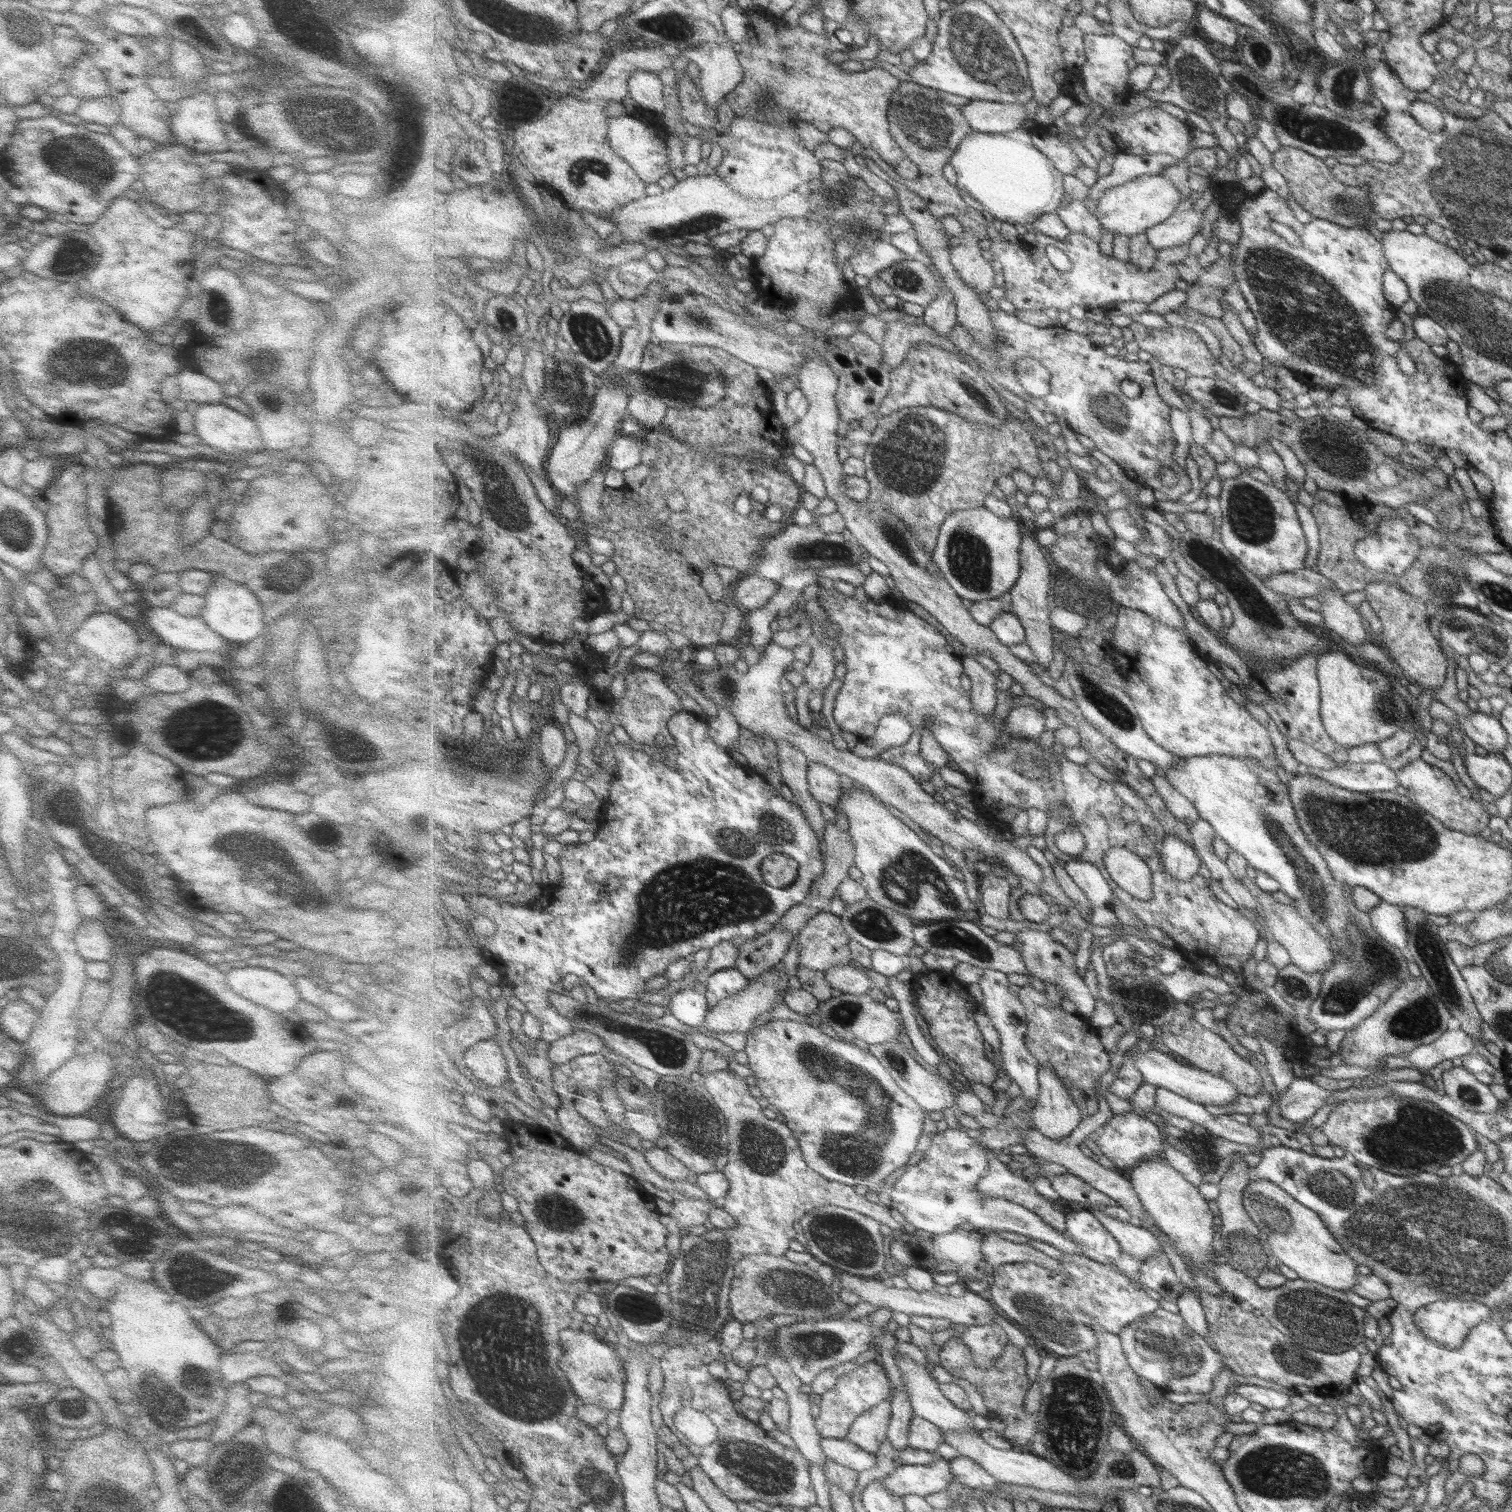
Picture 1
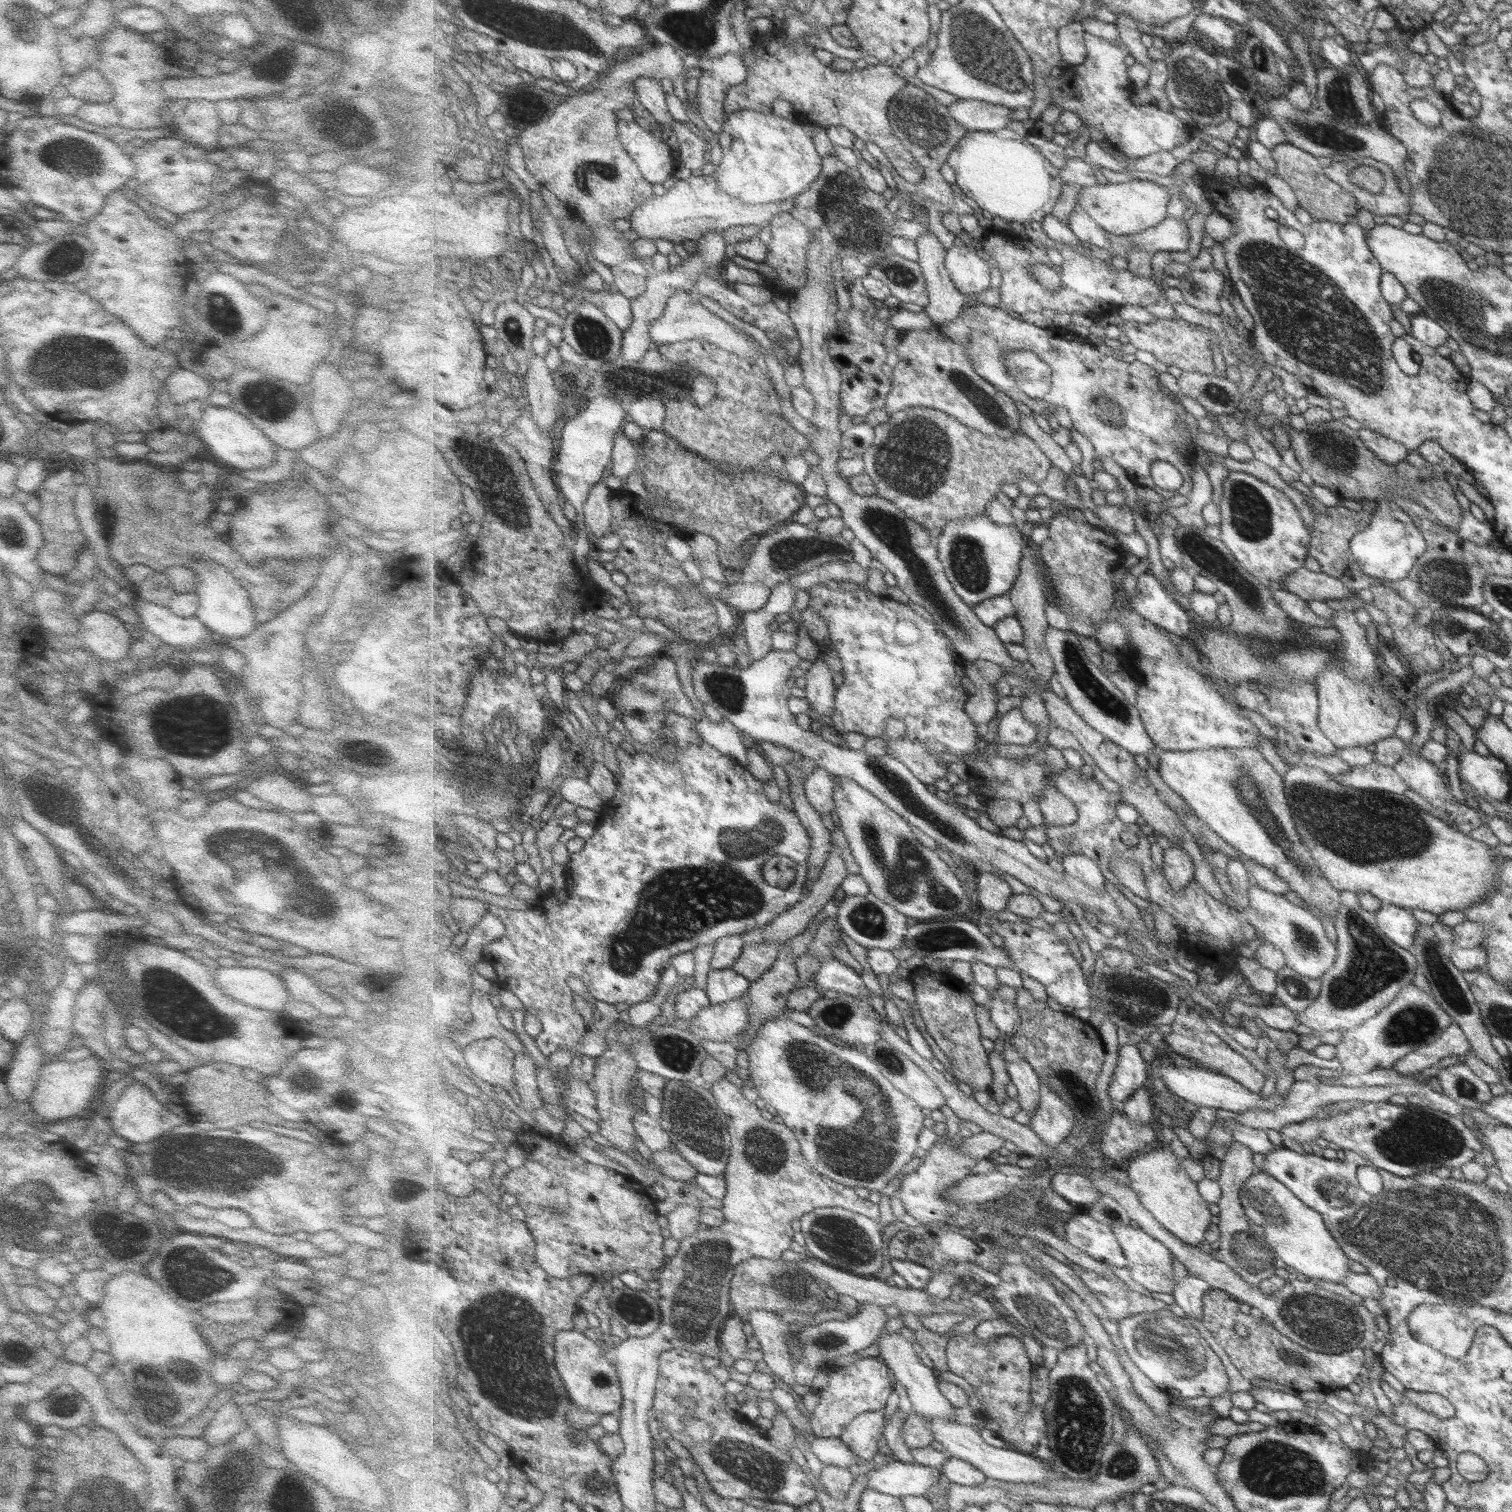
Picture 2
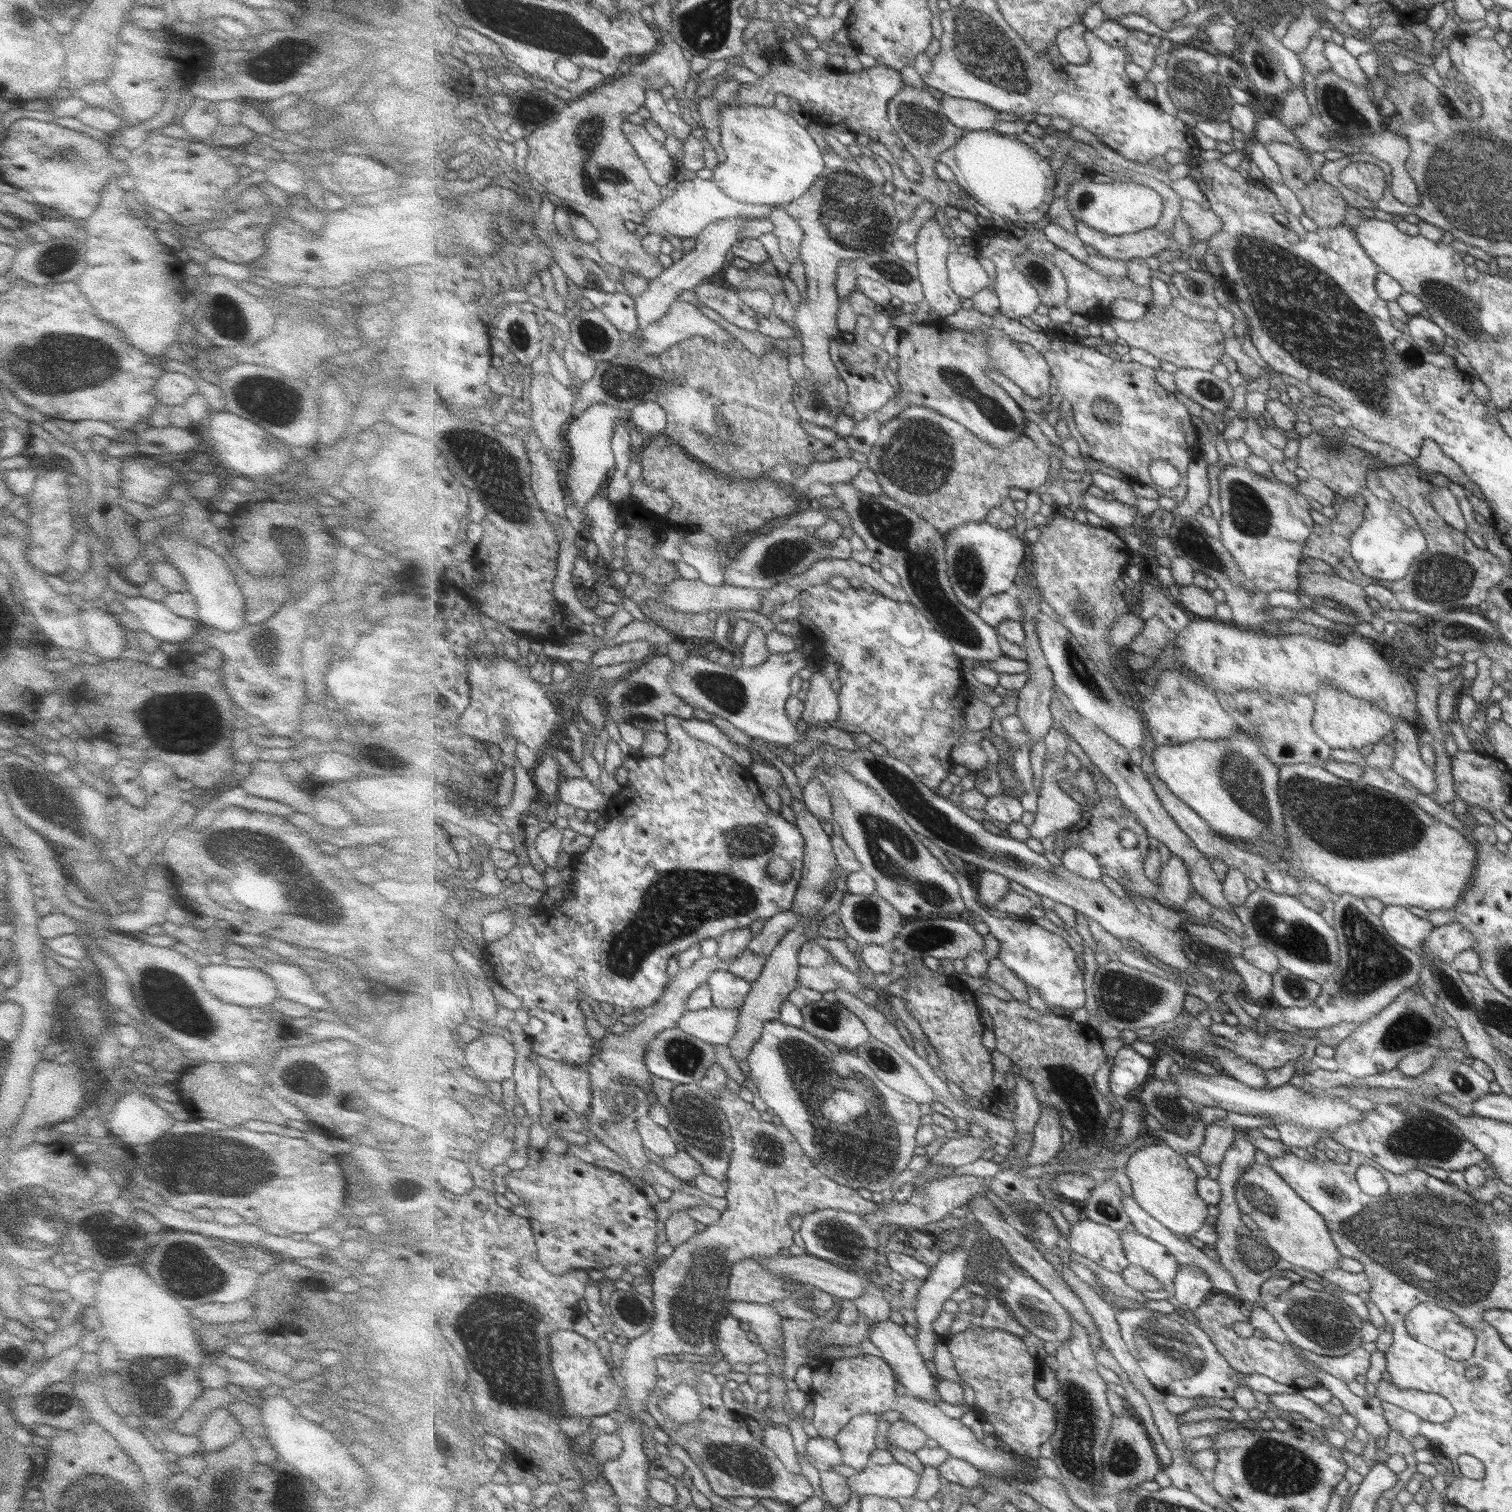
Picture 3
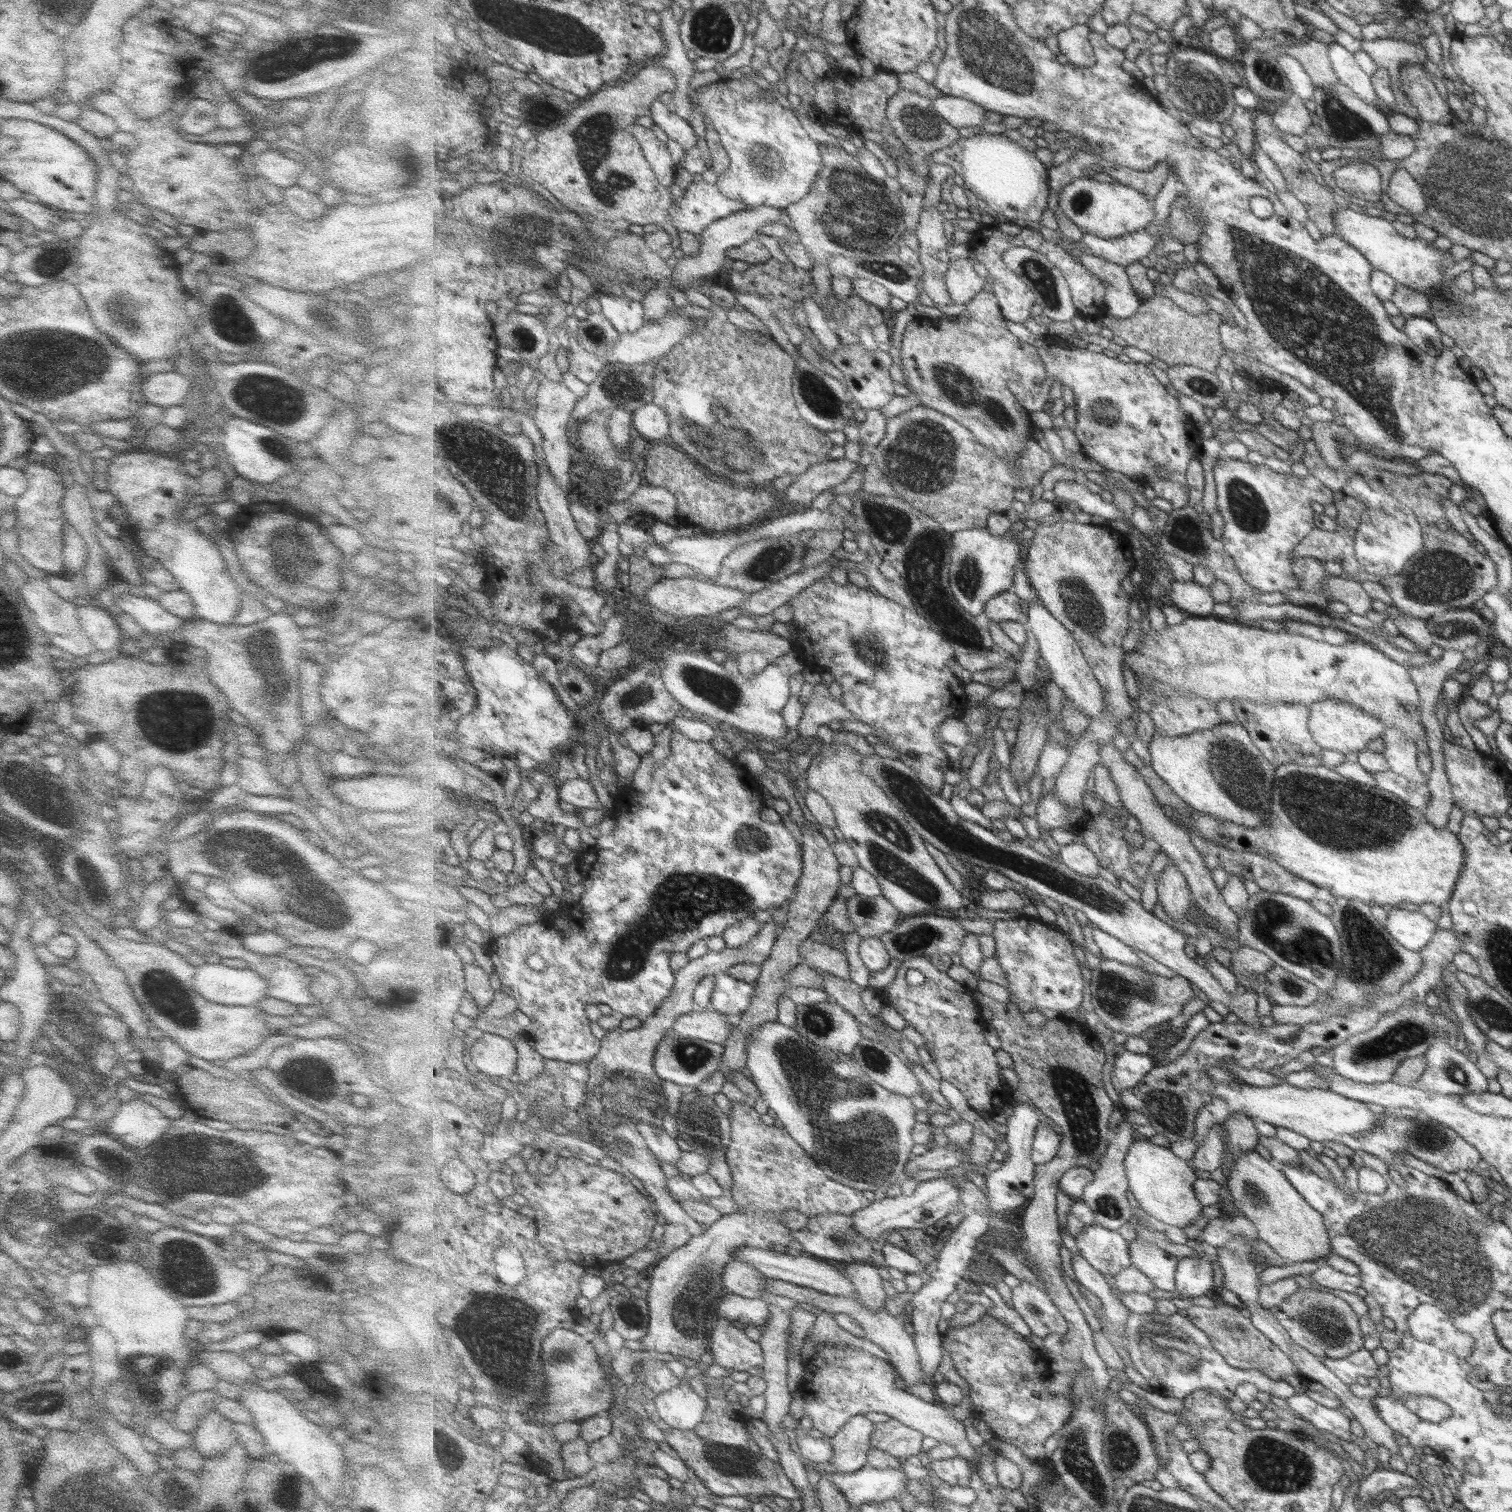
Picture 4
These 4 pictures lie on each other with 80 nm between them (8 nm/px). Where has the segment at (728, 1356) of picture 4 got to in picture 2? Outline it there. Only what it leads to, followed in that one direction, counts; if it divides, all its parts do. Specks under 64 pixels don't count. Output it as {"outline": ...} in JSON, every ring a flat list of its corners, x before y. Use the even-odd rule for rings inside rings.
{"outline":[[733,1314,725,1321,720,1330,720,1347,734,1360,745,1359,754,1363,764,1360,764,1352,760,1348,757,1350,749,1348,747,1336,743,1332,743,1322,743,1318,737,1314]]}

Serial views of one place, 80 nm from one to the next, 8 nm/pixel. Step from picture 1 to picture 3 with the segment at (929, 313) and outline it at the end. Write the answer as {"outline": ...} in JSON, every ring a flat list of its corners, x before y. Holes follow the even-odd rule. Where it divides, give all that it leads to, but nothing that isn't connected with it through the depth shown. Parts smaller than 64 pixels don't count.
{"outline":[[935,217,927,220,919,230,916,244,918,255,919,280,924,288,924,298,930,304,931,310,940,316,940,322,953,314,957,314,961,308,963,299,951,288,949,276,947,276,947,256,953,250,953,242,945,236,943,228]]}

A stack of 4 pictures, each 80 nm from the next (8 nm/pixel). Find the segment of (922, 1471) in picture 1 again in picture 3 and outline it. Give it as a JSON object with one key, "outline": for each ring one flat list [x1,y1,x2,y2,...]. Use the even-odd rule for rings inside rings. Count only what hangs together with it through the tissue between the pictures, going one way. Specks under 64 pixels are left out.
{"outline":[[869,1464,856,1475,848,1478,849,1488,862,1499,865,1496,878,1496,902,1500,912,1497,919,1486,918,1472,904,1464]]}

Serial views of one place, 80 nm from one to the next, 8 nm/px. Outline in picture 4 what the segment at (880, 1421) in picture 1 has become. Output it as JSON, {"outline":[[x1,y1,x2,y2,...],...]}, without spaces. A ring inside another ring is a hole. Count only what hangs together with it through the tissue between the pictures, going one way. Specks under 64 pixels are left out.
{"outline":[[864,1415,851,1418,847,1426,830,1439,834,1456,830,1465,841,1474,853,1474,863,1469,868,1464,875,1433,876,1425,869,1418]]}

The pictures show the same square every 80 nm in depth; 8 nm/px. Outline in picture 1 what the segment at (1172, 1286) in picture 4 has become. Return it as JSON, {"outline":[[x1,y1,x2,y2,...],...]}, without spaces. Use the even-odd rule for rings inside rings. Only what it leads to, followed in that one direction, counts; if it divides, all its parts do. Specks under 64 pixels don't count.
{"outline":[[1090,1206,1087,1210,1095,1214,1097,1220,1118,1240,1122,1250,1128,1252,1131,1256,1136,1256,1141,1263,1148,1260,1150,1256,1156,1256,1156,1254,1163,1252,1161,1242,1149,1230,1115,1220,1105,1215,1101,1211,1101,1207]]}

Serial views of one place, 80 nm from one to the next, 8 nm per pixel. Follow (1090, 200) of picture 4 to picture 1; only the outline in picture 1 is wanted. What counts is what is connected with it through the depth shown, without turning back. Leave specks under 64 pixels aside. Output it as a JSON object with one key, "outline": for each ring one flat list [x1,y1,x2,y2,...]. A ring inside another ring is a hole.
{"outline":[[1144,175,1123,186,1111,188,1107,194,1103,192,1094,216,1107,231,1131,238,1135,234,1146,233,1153,226,1171,218,1179,202,1181,202,1181,192,1175,188,1171,180,1164,175]]}

